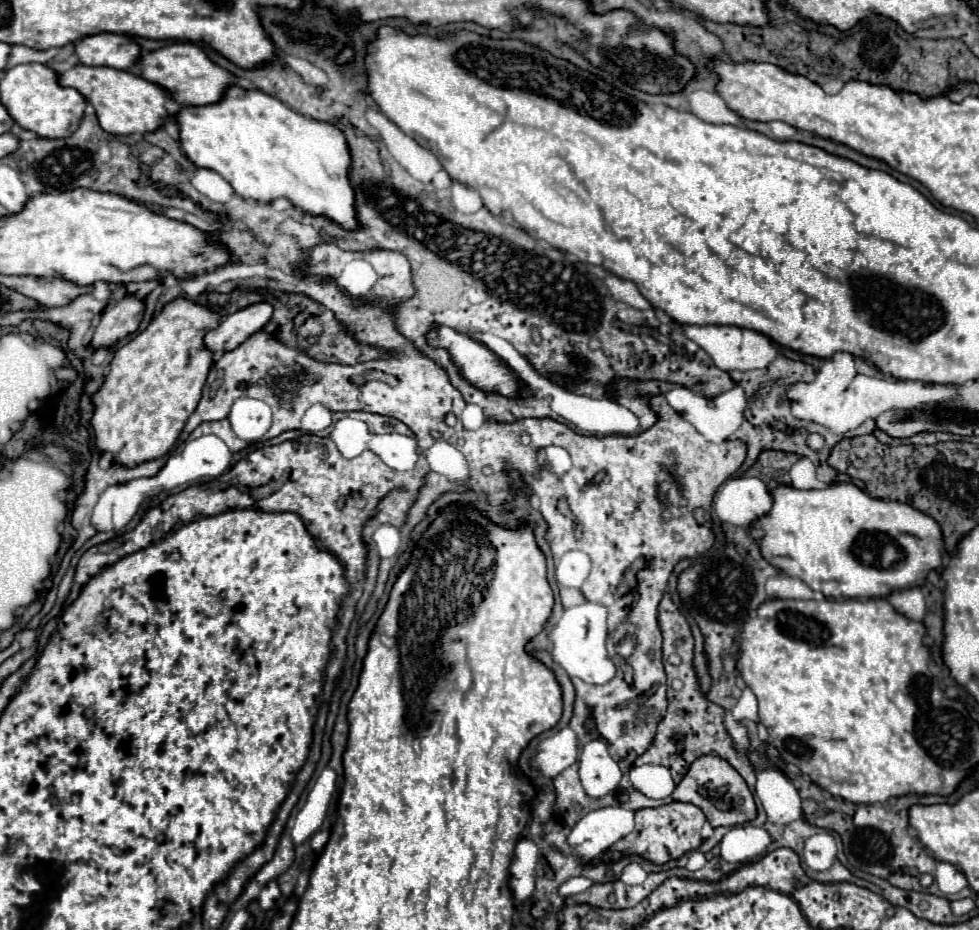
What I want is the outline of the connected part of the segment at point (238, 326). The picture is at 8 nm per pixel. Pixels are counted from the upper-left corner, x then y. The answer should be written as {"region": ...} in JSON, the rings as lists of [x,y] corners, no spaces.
{"region":[[[260,302],[252,304],[236,314],[230,314],[220,320],[218,328],[206,332],[204,344],[212,354],[222,354],[238,348],[246,338],[250,338],[254,332],[262,330],[266,322],[270,320],[270,304]]]}

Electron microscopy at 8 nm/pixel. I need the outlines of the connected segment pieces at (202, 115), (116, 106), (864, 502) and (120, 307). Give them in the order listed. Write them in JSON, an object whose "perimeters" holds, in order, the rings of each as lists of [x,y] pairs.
{"perimeters":[[[[232,86],[230,90],[226,90],[222,102],[210,106],[180,108],[176,118],[180,124],[182,152],[198,168],[210,168],[218,172],[242,198],[260,202],[286,198],[310,216],[324,216],[326,220],[338,224],[348,232],[360,230],[360,222],[356,216],[356,194],[348,180],[352,158],[346,136],[340,128],[328,122],[306,118],[288,108],[278,98],[272,98],[260,90],[242,90],[240,86]]],[[[78,64],[76,68],[60,74],[60,84],[76,88],[96,108],[100,126],[110,134],[148,134],[158,130],[164,120],[170,118],[170,112],[166,110],[166,104],[172,100],[170,94],[162,86],[148,82],[134,72]]],[[[832,482],[822,490],[798,490],[792,486],[778,486],[770,490],[772,494],[772,508],[770,512],[766,512],[762,518],[756,518],[750,522],[752,528],[762,530],[762,538],[760,538],[760,554],[762,558],[780,568],[786,576],[794,576],[798,580],[802,580],[808,588],[812,588],[814,592],[822,592],[824,596],[844,596],[844,598],[882,598],[888,596],[892,590],[896,588],[910,588],[910,586],[920,586],[926,578],[926,574],[934,568],[940,566],[940,558],[944,552],[944,542],[942,542],[942,532],[938,530],[938,524],[934,522],[934,518],[926,518],[926,514],[922,514],[920,510],[914,510],[908,504],[900,504],[894,500],[878,500],[878,498],[870,498],[866,492],[862,492],[858,486],[854,484],[846,484],[846,482]]],[[[124,296],[120,302],[112,304],[94,328],[90,346],[94,350],[114,346],[118,340],[134,334],[144,314],[144,302],[134,296]]]]}

